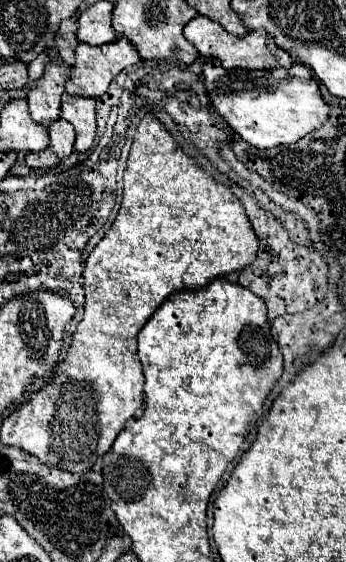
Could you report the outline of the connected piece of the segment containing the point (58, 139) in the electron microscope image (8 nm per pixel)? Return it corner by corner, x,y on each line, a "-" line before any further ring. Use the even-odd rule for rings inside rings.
57,118
55,122
51,122
49,124
49,136
51,136
51,142
45,150
27,154
27,166
49,168
73,152
75,132
73,132
73,126
69,122
65,122
63,118

